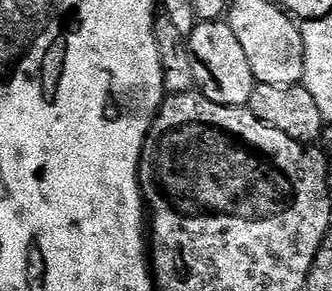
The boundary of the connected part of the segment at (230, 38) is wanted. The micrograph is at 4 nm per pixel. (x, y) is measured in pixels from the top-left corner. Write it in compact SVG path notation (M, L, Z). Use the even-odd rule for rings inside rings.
M227 20L200 21L186 40L190 59L194 63L195 88L198 92L210 99L210 103L247 106L258 82L254 71L250 71L250 63Z

